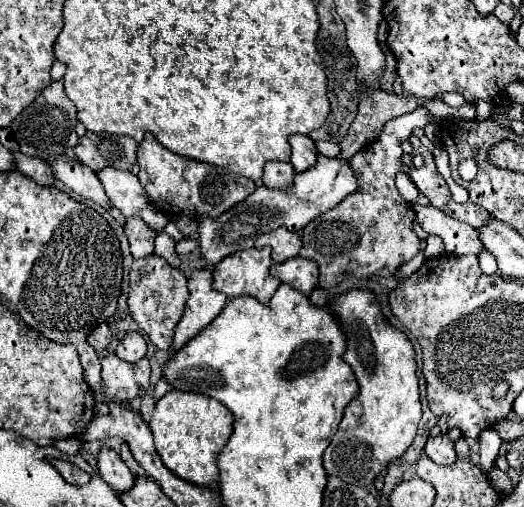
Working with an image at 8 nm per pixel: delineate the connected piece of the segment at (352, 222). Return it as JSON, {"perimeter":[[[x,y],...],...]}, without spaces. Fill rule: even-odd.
{"perimeter":[[[417,108],[409,114],[393,118],[385,124],[377,142],[357,152],[349,164],[359,178],[359,192],[347,196],[333,210],[317,216],[303,228],[301,254],[319,266],[319,286],[331,288],[347,276],[395,276],[397,268],[409,262],[419,252],[419,238],[413,232],[415,212],[395,188],[395,174],[401,164],[401,142],[411,136],[415,128],[425,128],[433,122],[427,108]]]}

